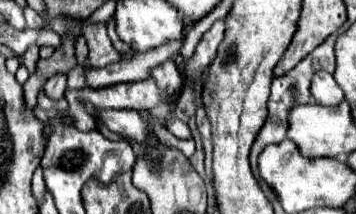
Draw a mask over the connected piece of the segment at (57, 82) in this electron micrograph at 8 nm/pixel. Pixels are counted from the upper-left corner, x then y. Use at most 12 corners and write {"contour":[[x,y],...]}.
{"contour":[[52,75],[46,93],[52,99],[64,97],[66,75]]}

